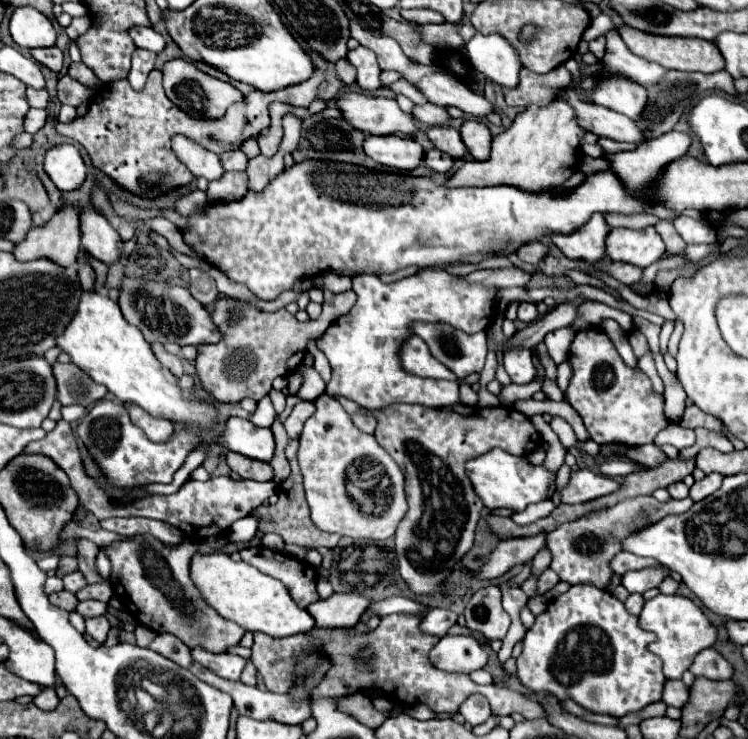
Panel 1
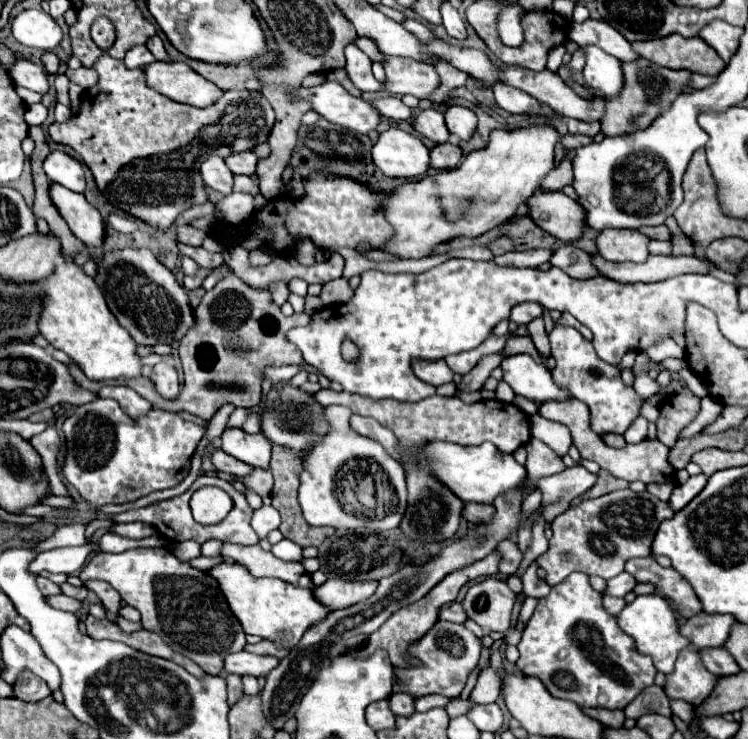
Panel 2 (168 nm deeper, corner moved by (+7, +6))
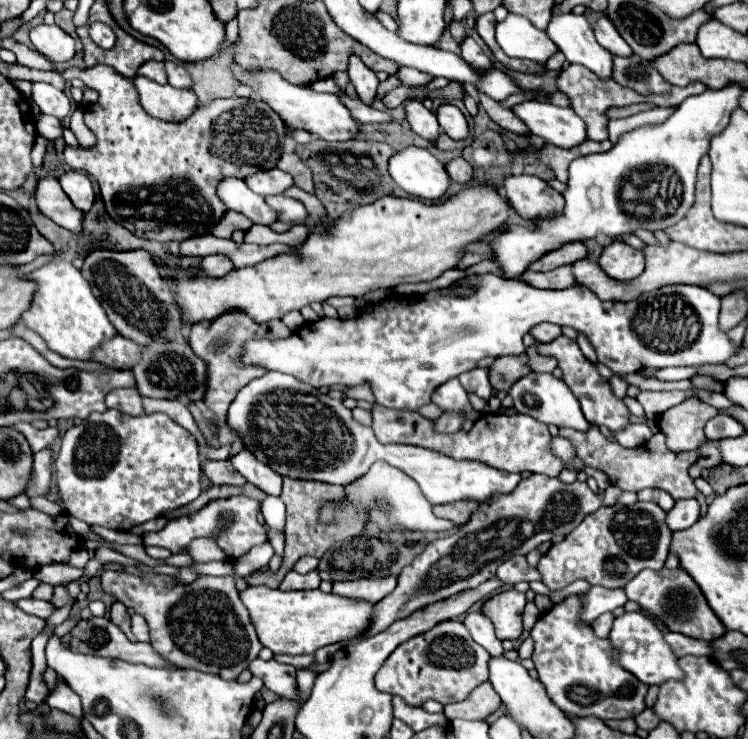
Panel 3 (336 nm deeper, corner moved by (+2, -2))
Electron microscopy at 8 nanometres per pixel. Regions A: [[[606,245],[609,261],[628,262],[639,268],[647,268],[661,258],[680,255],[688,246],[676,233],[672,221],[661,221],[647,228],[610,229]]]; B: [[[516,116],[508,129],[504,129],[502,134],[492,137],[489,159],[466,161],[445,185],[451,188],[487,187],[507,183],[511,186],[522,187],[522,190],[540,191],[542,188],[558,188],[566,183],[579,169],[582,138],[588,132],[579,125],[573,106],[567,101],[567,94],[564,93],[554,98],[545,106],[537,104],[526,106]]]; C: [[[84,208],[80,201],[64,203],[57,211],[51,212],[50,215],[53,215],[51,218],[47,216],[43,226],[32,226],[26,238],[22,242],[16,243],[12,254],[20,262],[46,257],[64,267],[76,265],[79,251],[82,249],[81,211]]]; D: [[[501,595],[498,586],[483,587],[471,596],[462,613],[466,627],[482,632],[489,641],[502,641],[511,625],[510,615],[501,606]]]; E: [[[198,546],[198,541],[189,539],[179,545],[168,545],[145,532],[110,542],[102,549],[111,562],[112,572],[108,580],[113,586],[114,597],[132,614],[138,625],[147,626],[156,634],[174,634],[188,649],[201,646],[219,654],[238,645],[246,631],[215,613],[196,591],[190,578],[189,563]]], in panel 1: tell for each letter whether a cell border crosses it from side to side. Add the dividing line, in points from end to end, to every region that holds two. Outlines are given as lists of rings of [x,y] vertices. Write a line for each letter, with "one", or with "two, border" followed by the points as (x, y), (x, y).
A: two, border (655, 226), (656, 232), (665, 246), (667, 255)
B: one
C: one
D: one
E: one

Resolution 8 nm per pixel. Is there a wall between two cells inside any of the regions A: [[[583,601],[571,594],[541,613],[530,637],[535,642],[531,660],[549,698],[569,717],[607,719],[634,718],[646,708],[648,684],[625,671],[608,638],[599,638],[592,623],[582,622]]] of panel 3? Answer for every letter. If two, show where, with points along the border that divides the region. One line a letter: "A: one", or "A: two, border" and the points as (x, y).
A: one

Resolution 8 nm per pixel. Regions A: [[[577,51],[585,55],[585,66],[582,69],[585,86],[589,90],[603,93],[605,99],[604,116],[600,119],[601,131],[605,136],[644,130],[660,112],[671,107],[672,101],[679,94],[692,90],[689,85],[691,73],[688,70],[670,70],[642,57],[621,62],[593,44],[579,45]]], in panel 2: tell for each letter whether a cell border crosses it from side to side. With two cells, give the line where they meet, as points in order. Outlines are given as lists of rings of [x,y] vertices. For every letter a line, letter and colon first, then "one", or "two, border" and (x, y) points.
A: two, border (621, 62), (620, 70), (623, 76), (623, 84), (615, 95), (609, 95), (604, 98)

